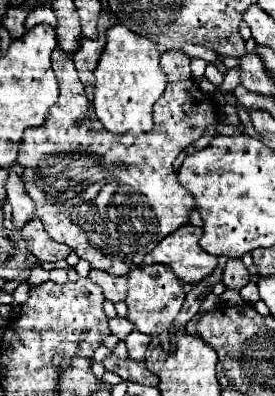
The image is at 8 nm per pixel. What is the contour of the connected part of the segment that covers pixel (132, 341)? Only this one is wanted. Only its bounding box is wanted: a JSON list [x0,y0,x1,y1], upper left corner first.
[125,330,151,362]

